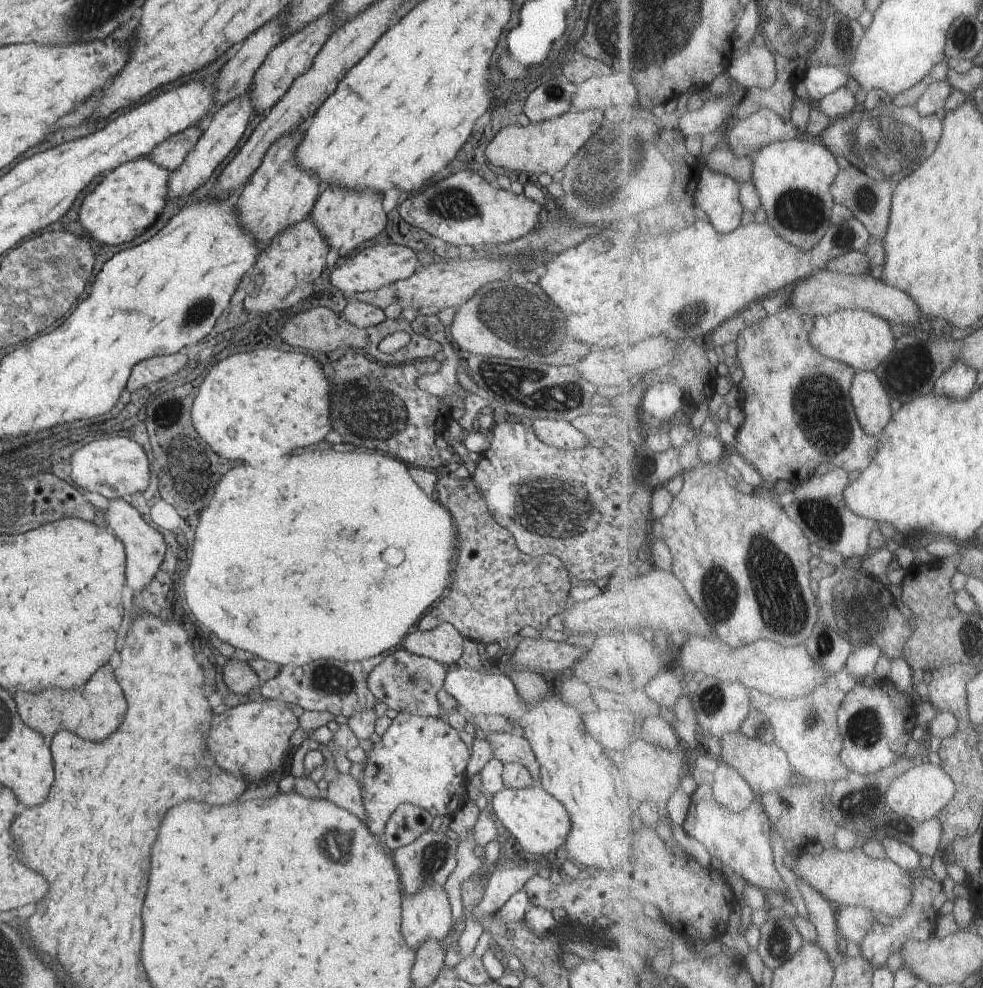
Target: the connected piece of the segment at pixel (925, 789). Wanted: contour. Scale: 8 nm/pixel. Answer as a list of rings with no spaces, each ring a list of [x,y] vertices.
[[[930,761],[925,762],[895,779],[888,790],[888,806],[897,814],[925,822],[935,818],[955,798],[957,794],[955,784],[956,779],[945,770],[942,764],[935,765]]]

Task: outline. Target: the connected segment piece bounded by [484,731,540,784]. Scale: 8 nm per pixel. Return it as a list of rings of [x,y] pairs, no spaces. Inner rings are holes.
[[[516,732],[486,733],[485,740],[491,747],[492,758],[503,763],[517,763],[524,766],[531,775],[534,784],[538,782],[539,765],[531,752],[527,741]]]

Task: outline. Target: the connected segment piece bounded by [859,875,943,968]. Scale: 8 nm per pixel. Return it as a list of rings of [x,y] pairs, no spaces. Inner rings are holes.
[[[917,875],[914,884],[914,897],[909,908],[901,916],[891,918],[889,925],[878,922],[865,937],[865,940],[859,944],[861,954],[864,954],[877,968],[885,967],[889,956],[895,952],[901,953],[911,939],[926,941],[933,937],[937,920],[940,917],[939,910],[933,908],[933,902],[941,892],[943,892],[943,884],[939,880],[934,877]]]

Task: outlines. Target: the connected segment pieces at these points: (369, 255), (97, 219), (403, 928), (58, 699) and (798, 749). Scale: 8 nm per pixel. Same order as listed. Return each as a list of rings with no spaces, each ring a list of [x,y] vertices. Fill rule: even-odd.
[[[379,244],[363,248],[358,254],[347,256],[337,268],[331,272],[331,284],[343,293],[364,293],[376,291],[378,288],[393,285],[394,282],[408,279],[417,268],[421,267],[424,260],[417,257],[416,252],[409,247],[396,244]]]
[[[148,156],[112,168],[91,192],[87,192],[79,206],[77,220],[84,234],[105,246],[117,246],[137,238],[163,210],[167,201],[167,177],[168,172],[155,166]]]
[[[425,883],[400,902],[400,933],[405,944],[417,950],[427,939],[445,941],[451,917],[447,895],[441,885]]]
[[[109,664],[101,666],[95,670],[95,674],[89,678],[87,684],[83,684],[81,688],[73,688],[73,690],[51,690],[49,694],[49,702],[51,702],[51,714],[55,724],[59,728],[67,728],[69,732],[77,734],[83,740],[101,740],[107,734],[111,734],[119,724],[121,718],[125,714],[125,698],[117,686],[117,682],[113,680],[113,672],[109,668]]]
[[[832,686],[821,687],[817,689],[813,696],[807,696],[807,698],[777,698],[777,696],[769,696],[769,693],[761,692],[759,689],[752,689],[752,699],[755,707],[761,710],[765,710],[773,724],[777,726],[777,744],[789,754],[793,766],[799,770],[799,778],[801,780],[815,780],[815,781],[827,781],[828,783],[837,782],[837,780],[845,780],[852,770],[849,766],[845,766],[841,752],[843,752],[844,736],[841,736],[841,730],[839,730],[839,710],[843,706],[845,699],[849,692],[841,690],[841,688],[833,688]]]

